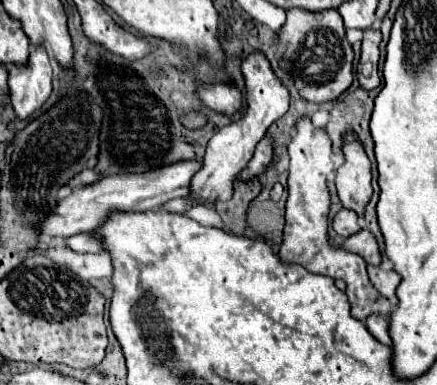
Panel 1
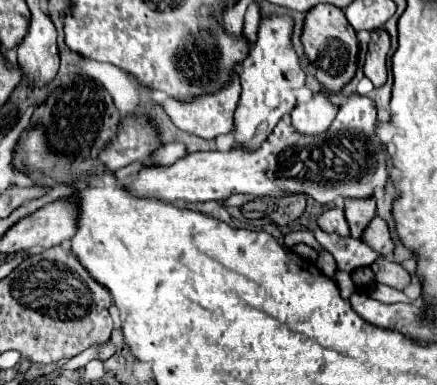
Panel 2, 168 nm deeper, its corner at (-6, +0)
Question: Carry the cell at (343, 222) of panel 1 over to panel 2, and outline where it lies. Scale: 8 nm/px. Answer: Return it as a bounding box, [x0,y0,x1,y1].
[317,206,349,236]

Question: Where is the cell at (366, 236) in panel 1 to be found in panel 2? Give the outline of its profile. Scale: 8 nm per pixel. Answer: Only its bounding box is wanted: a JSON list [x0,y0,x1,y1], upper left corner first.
[363,216,395,256]

